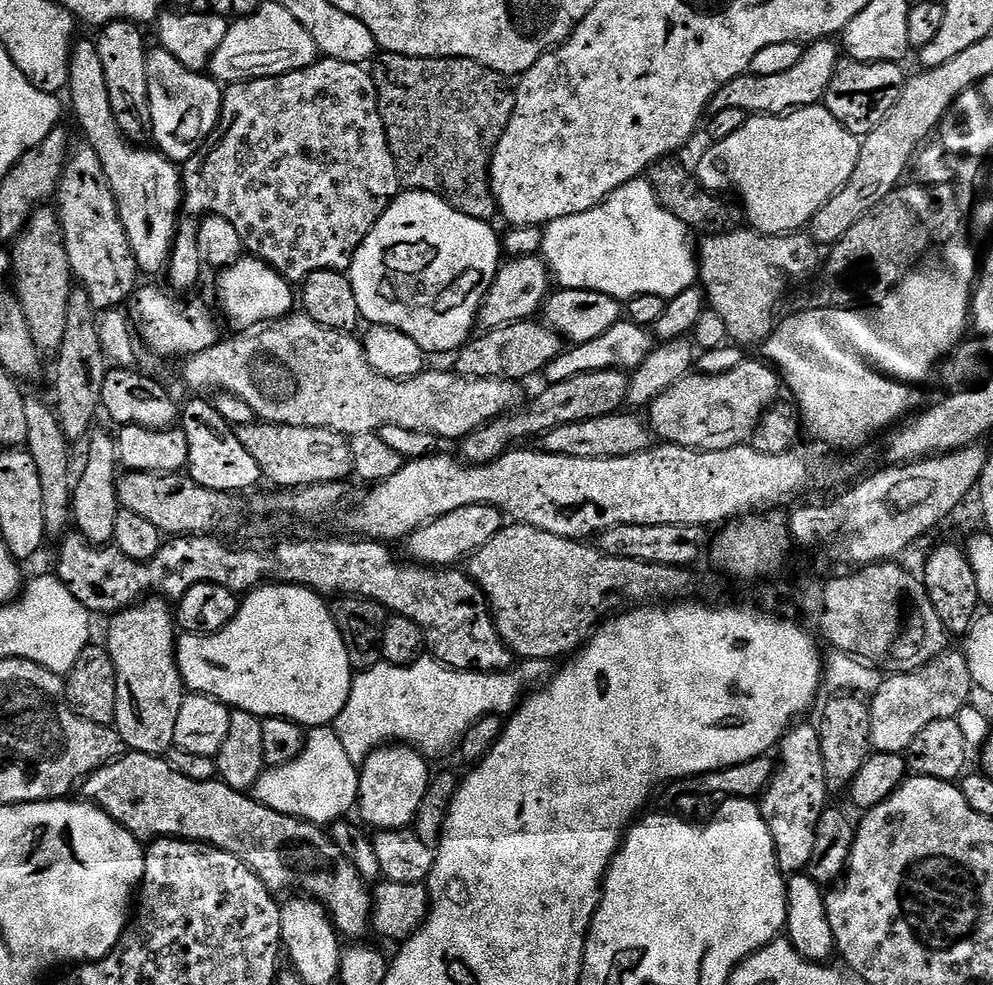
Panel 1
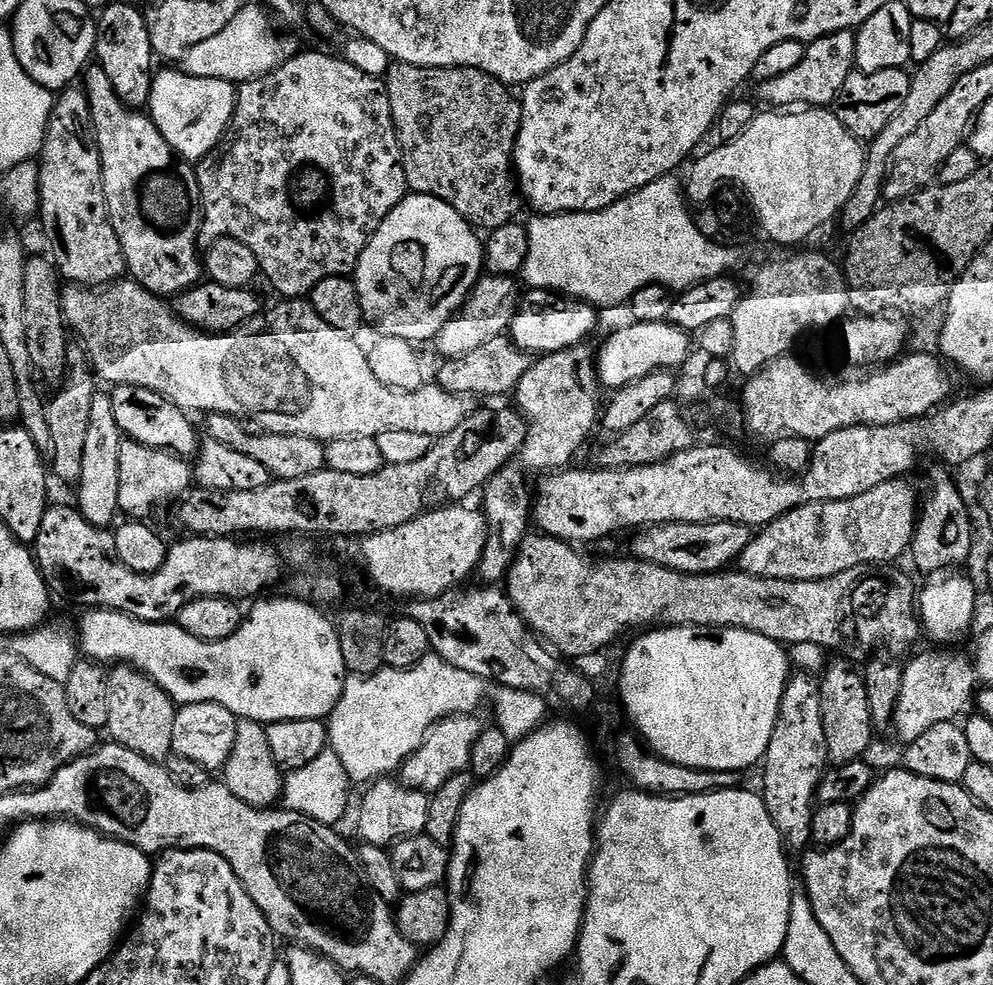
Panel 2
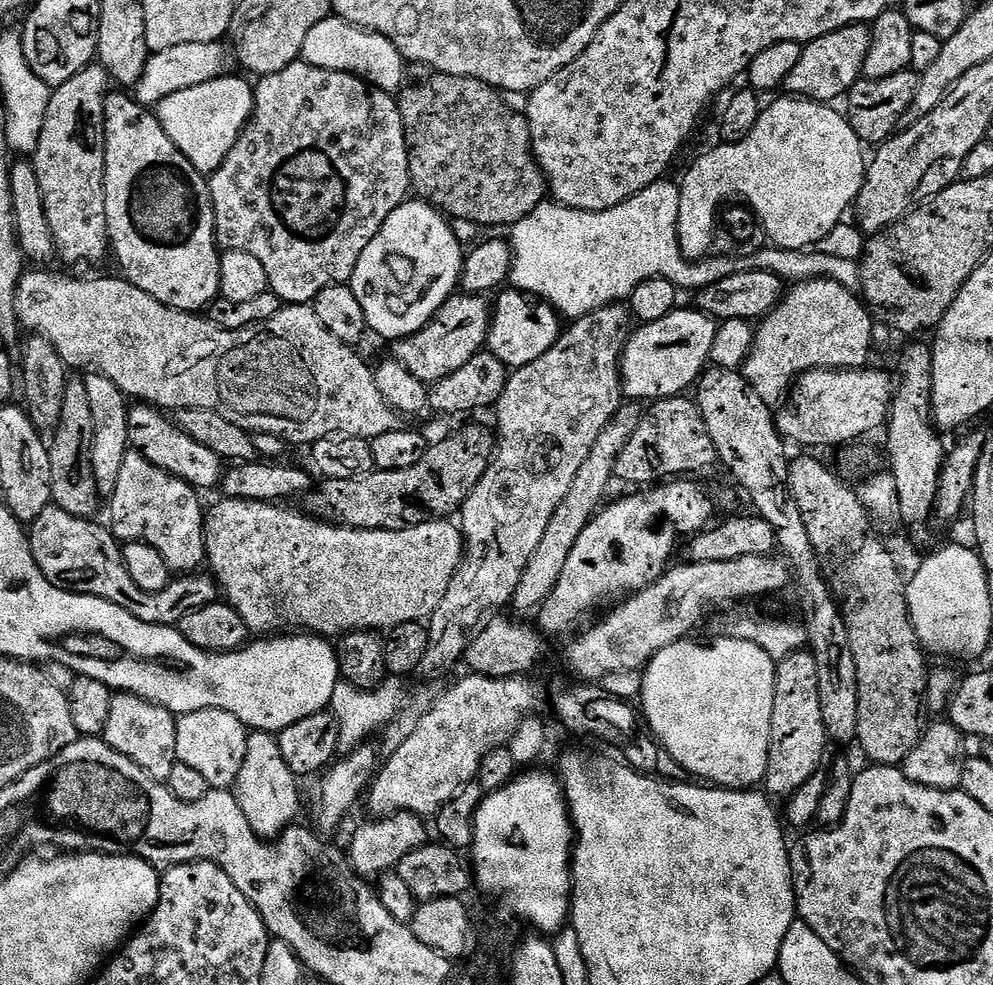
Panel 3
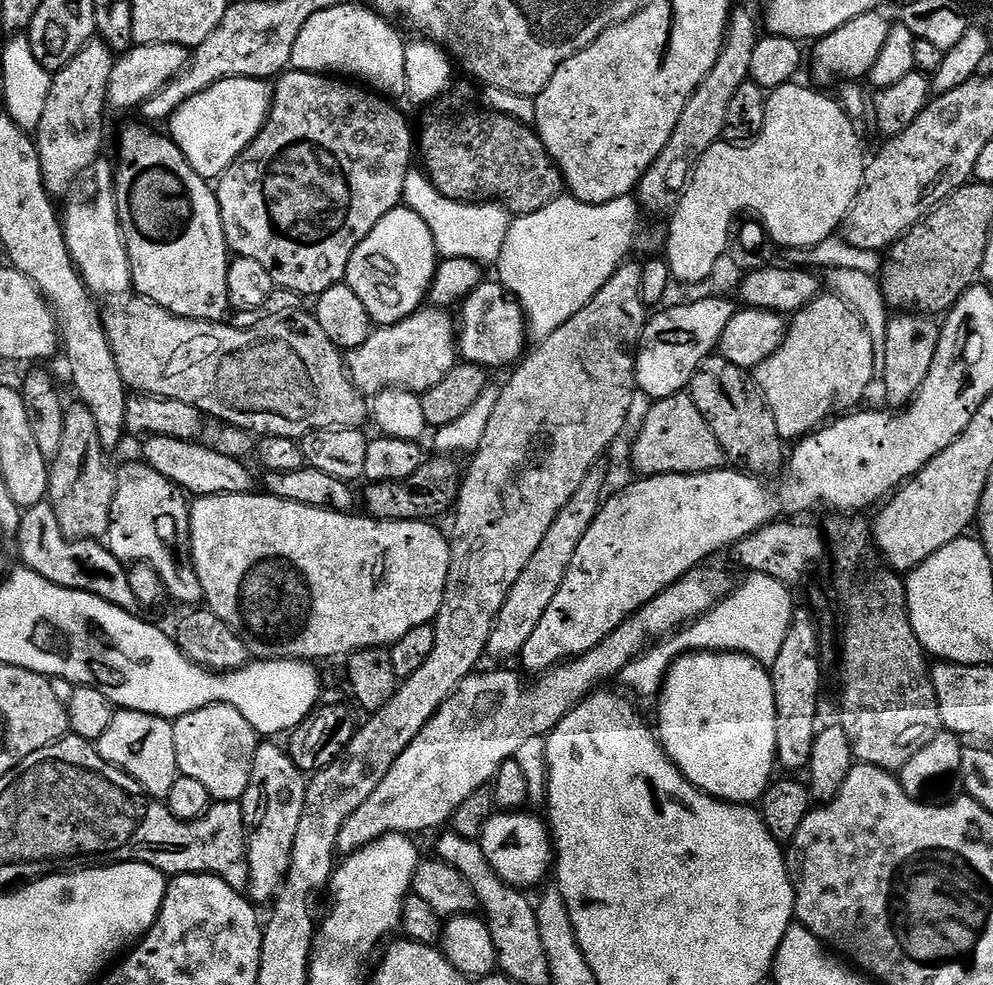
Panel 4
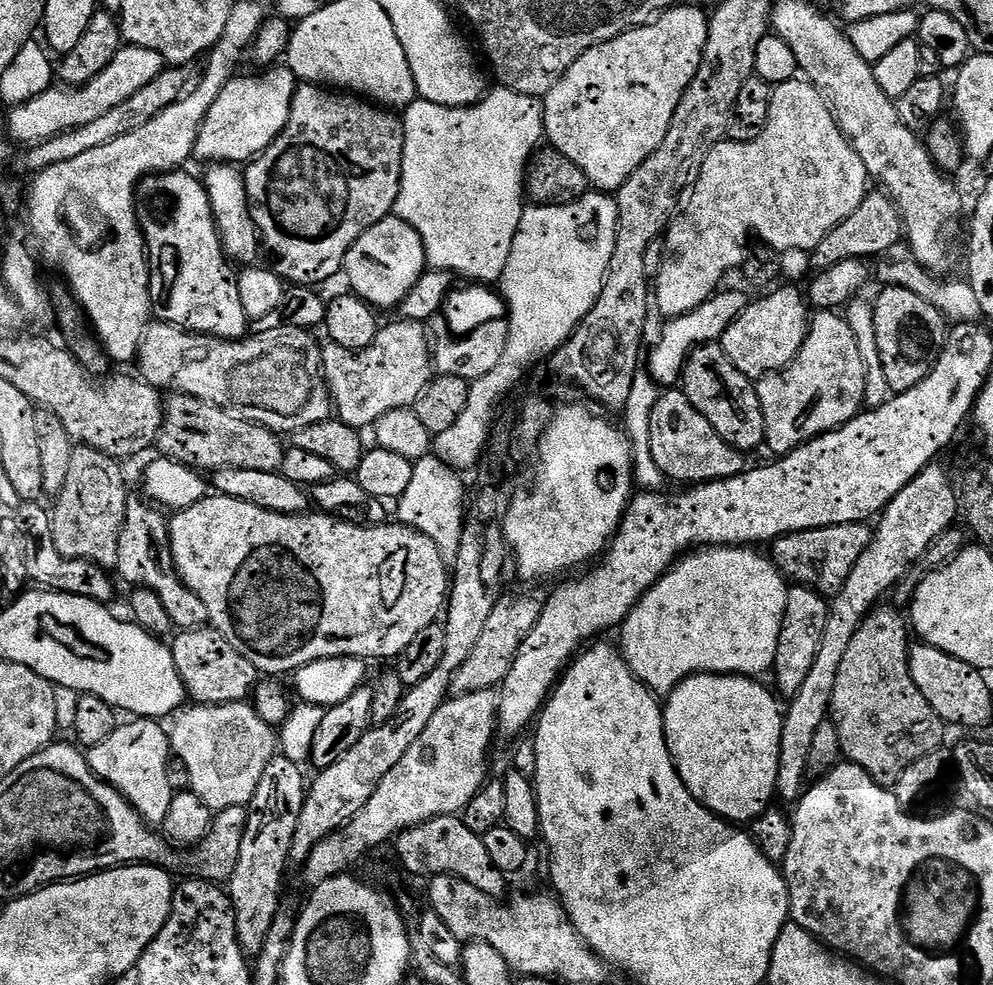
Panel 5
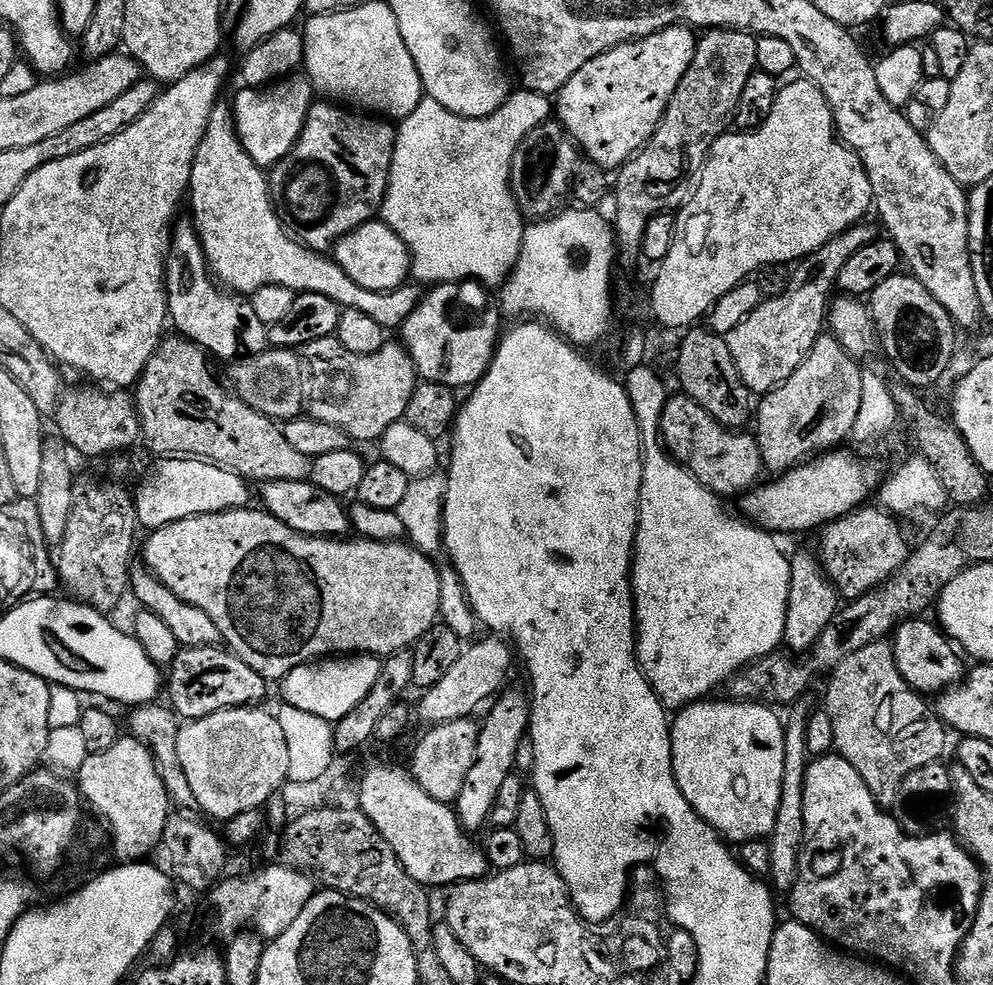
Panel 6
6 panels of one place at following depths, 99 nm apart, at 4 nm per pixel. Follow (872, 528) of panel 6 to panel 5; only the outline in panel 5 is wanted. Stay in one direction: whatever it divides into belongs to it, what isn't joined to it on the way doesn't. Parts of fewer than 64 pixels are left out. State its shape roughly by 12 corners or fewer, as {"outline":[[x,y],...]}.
{"outline":[[867,523],[771,541],[785,581],[837,596],[870,546]]}

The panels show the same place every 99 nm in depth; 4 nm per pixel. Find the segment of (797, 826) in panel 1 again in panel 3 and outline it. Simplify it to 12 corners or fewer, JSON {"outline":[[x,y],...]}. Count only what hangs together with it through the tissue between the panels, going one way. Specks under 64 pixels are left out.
{"outline":[[818,662],[776,666],[767,795],[787,798],[830,747]]}

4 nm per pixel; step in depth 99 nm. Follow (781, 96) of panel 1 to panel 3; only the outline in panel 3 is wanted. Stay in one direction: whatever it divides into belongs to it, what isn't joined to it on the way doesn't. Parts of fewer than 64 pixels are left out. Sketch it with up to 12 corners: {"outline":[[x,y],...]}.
{"outline":[[868,24],[803,45],[783,87],[836,102],[864,76]]}

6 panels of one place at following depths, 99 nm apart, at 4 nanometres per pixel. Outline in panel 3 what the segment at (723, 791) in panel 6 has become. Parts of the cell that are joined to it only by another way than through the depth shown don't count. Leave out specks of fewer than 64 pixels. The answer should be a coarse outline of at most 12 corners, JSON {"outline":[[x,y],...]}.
{"outline":[[721,634],[643,669],[642,715],[701,781],[768,773],[777,661]]}

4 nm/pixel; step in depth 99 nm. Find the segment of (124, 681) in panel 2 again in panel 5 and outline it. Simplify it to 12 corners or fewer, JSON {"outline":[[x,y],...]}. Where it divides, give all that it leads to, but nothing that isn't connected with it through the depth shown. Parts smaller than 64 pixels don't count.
{"outline":[[156,718],[117,723],[87,749],[90,770],[149,826],[163,825],[169,733]]}

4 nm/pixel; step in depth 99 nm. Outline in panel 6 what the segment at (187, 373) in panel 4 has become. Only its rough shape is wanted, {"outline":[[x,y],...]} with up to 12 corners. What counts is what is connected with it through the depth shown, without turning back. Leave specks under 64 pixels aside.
{"outline":[[295,351],[237,359],[231,391],[277,422],[306,408]]}

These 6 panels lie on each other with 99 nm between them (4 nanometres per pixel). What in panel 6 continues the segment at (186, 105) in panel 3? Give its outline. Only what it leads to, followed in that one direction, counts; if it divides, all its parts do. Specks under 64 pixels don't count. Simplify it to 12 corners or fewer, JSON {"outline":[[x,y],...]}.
{"outline":[[307,75],[231,101],[242,146],[271,170],[298,142],[314,89]]}

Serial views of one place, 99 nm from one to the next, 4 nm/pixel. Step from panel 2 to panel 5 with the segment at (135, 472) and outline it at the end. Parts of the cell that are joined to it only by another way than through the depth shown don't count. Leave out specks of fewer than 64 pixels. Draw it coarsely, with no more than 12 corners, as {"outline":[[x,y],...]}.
{"outline":[[132,498],[115,575],[154,590],[177,629],[205,627],[202,598],[180,581],[169,517]]}

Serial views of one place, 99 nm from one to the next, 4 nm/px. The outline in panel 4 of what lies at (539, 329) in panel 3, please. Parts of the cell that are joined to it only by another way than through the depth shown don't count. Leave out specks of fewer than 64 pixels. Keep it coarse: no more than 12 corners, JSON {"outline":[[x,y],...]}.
{"outline":[[499,283],[468,296],[463,363],[515,365],[530,340],[524,309]]}

